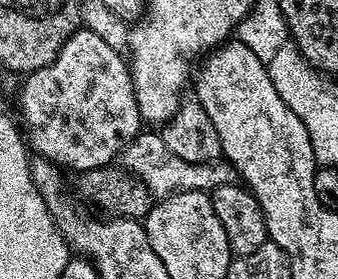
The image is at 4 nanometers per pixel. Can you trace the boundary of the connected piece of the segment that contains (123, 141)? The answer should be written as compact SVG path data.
M80 27L74 33L70 34L66 42L62 44L62 50L59 51L56 60L48 63L48 67L40 67L35 73L25 74L23 81L26 82L23 83L22 90L18 93L18 105L22 108L22 119L20 117L20 121L24 126L25 140L35 154L38 152L37 156L39 158L52 161L59 167L65 167L67 170L70 168L78 169L77 171L85 171L88 169L100 169L103 165L117 162L121 158L122 152L138 138L139 133L143 132L144 122L138 110L138 104L136 103L134 84L130 78L130 67L127 58L119 50L108 47L108 43L104 43L104 39L100 39L100 35L96 35L90 29Z

